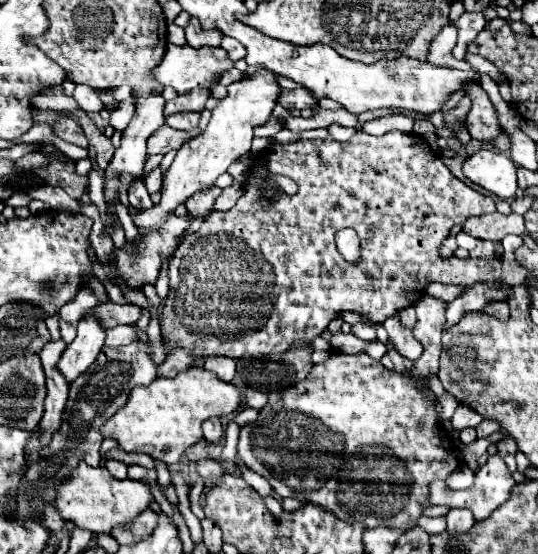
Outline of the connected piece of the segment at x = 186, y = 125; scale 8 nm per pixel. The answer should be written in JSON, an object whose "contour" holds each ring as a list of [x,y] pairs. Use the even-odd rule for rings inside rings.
{"contour":[[[181,113],[181,115],[169,115],[167,125],[175,129],[193,129],[199,123],[201,113]]]}

